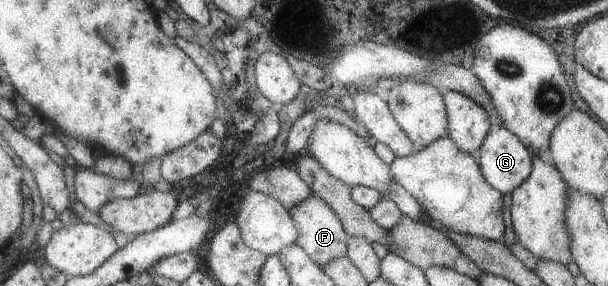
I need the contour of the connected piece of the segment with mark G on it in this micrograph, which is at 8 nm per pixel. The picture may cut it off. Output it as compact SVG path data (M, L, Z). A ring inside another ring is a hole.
M495 123L488 130L483 144L476 151L476 159L484 178L503 194L505 192L511 193L516 186L527 180L532 170L532 154L528 150L528 147L512 131L498 123Z

